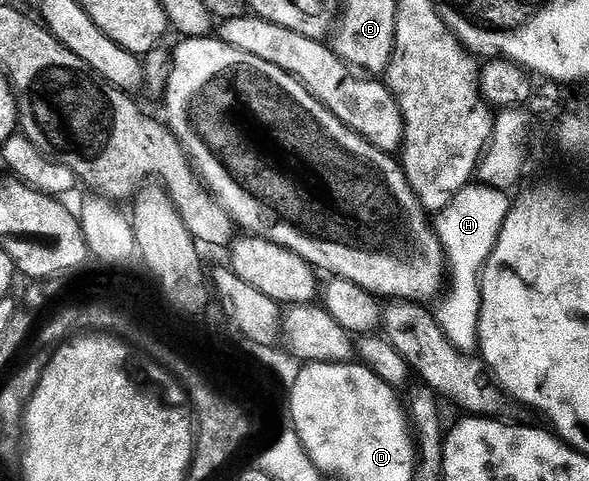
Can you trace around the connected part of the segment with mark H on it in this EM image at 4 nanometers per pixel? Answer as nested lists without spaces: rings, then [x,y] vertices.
[[[470,185],[461,190],[444,210],[436,214],[433,226],[439,237],[446,264],[454,274],[451,277],[451,291],[447,298],[443,297],[436,304],[438,307],[435,308],[434,317],[444,336],[459,352],[464,352],[467,347],[465,334],[477,330],[481,303],[479,276],[497,244],[510,206],[511,199],[506,192],[484,185]]]

